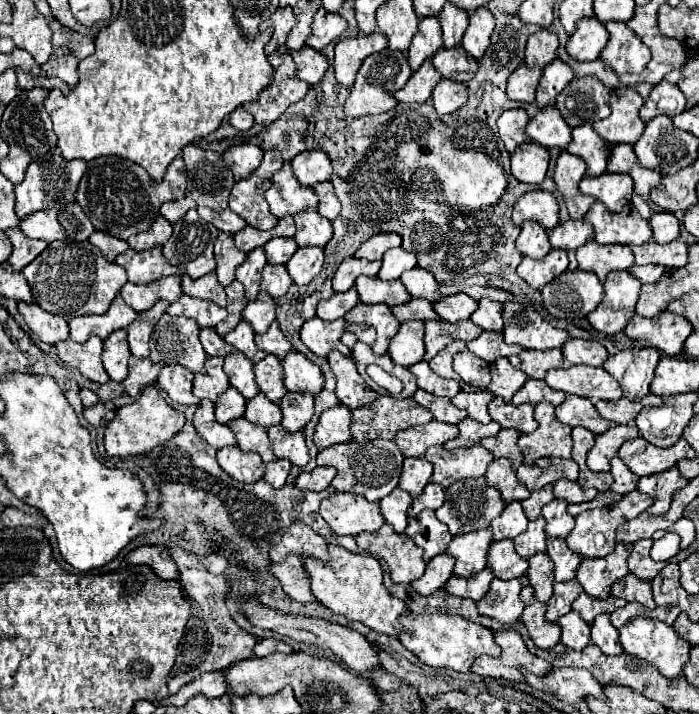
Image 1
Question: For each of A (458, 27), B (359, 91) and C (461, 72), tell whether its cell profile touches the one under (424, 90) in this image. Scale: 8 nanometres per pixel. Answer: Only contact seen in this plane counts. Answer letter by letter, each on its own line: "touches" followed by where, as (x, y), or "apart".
A: apart
B: touches (401, 87)
C: touches (435, 67)

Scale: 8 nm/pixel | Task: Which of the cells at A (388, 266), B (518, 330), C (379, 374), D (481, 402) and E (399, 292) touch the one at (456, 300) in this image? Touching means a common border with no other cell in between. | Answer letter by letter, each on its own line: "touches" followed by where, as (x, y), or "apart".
A: apart
B: apart
C: apart
D: apart
E: apart

